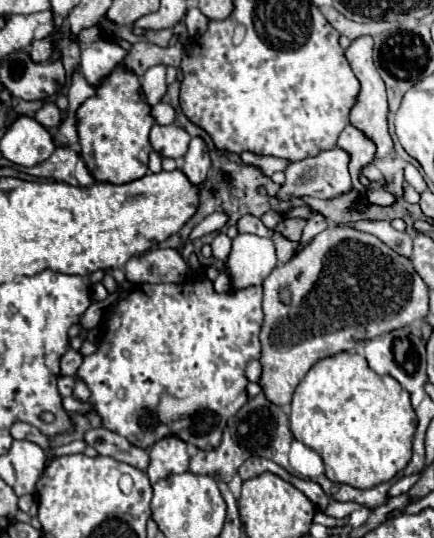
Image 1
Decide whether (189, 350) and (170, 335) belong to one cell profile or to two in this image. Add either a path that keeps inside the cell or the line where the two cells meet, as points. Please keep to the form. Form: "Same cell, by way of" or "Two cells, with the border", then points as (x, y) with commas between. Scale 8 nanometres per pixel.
Same cell, by way of (177, 347)

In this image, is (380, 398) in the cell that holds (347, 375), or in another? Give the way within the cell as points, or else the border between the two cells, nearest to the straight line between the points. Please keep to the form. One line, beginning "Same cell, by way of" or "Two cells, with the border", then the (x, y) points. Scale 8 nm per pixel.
Same cell, by way of (348, 387), (364, 386), (375, 389)

